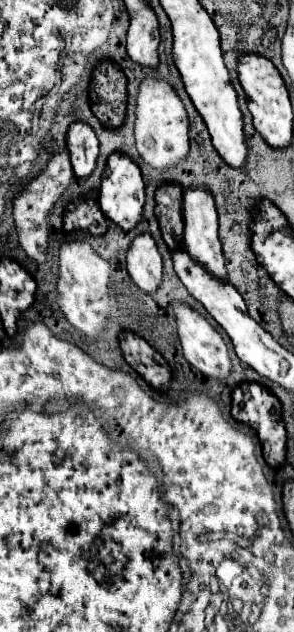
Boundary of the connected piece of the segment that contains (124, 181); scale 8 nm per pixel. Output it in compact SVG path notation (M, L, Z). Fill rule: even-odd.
M111 155L107 161L107 169L103 173L101 189L99 189L99 207L115 225L123 231L135 229L143 219L143 205L145 205L145 183L141 179L139 167L129 161L125 155Z

